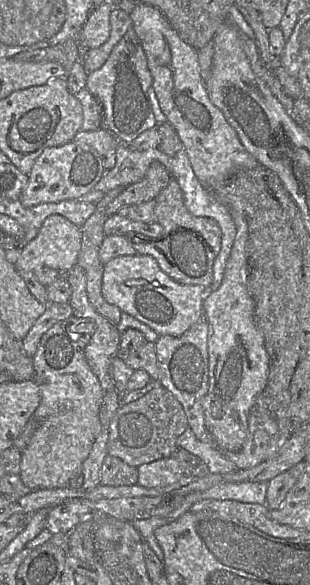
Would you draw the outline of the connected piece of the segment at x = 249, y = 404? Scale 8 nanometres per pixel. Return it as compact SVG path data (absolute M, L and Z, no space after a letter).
M229 211L236 235L224 277L217 290L207 290L203 300L203 319L208 324L209 386L202 407L213 444L222 452L237 452L248 434L249 413L266 385L269 355L263 335L254 322L254 301L247 286L248 222L242 212Z

